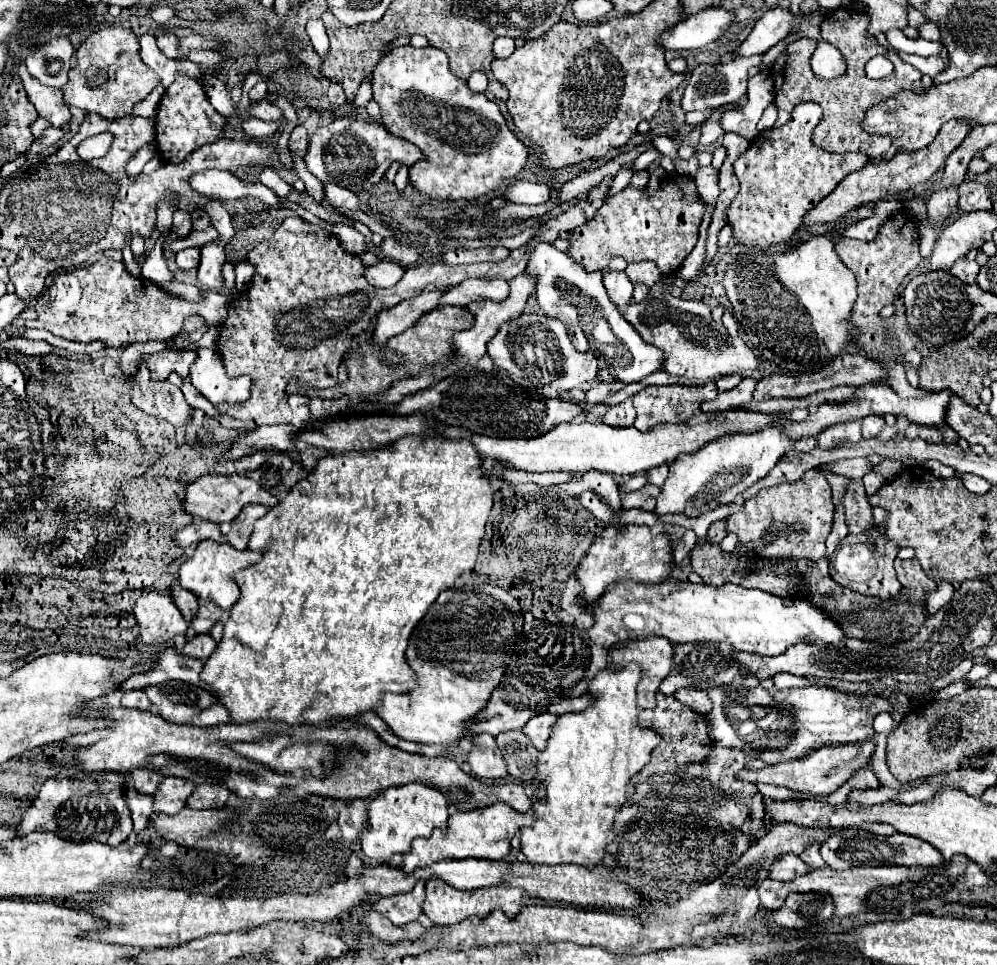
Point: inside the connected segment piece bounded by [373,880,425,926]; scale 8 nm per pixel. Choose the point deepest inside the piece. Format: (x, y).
(403, 908)

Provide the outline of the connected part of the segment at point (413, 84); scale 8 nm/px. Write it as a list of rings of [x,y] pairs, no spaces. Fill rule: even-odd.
[[[433,46],[395,48],[373,70],[371,84],[373,100],[381,108],[383,126],[389,132],[419,146],[421,152],[427,156],[425,160],[419,160],[413,168],[409,168],[409,182],[423,196],[437,202],[477,200],[507,184],[507,180],[519,174],[519,170],[523,168],[529,148],[519,142],[515,134],[507,128],[507,122],[495,102],[487,100],[485,94],[471,92],[465,80],[457,80],[457,76],[451,74],[449,58],[443,50]]]

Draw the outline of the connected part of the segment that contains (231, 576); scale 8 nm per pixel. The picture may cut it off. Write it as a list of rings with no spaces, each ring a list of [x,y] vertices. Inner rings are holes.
[[[213,540],[199,542],[195,548],[195,554],[187,562],[183,562],[179,568],[179,584],[185,590],[191,590],[193,594],[197,594],[199,602],[213,602],[223,610],[231,610],[231,606],[239,598],[239,586],[235,582],[237,570],[257,563],[261,556],[259,552],[235,550],[227,542],[223,544],[213,542]]]

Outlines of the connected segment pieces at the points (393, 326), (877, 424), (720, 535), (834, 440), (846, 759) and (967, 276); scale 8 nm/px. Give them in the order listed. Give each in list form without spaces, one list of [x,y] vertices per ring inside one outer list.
[[[443,290],[427,292],[427,294],[421,294],[421,296],[403,300],[401,304],[393,306],[391,310],[381,312],[377,316],[371,342],[375,346],[381,346],[381,342],[387,342],[391,336],[401,334],[401,330],[407,330],[409,326],[415,326],[417,318],[421,318],[421,314],[439,306],[441,294],[443,294]]]
[[[881,416],[865,418],[863,420],[863,438],[875,438],[883,426],[885,426],[885,420]]]
[[[719,520],[719,522],[713,522],[711,528],[709,528],[709,534],[707,534],[707,544],[713,544],[713,542],[721,542],[725,538],[725,520]]]
[[[845,422],[837,426],[829,426],[825,432],[817,436],[817,446],[821,450],[831,450],[833,446],[841,446],[843,442],[859,442],[861,440],[861,422]]]
[[[871,741],[851,742],[851,744],[841,744],[841,746],[823,746],[823,748],[811,752],[809,756],[805,756],[801,760],[783,762],[783,764],[775,764],[775,766],[765,766],[761,770],[745,768],[745,770],[741,770],[741,774],[737,774],[737,778],[745,780],[745,782],[753,782],[753,784],[767,782],[767,784],[789,788],[789,790],[809,792],[809,794],[815,794],[815,796],[829,796],[843,782],[847,782],[861,766],[865,766],[869,762],[869,756],[872,756],[874,749],[875,746]]]
[[[963,258],[963,260],[955,262],[955,266],[951,268],[951,274],[957,276],[965,284],[977,284],[977,270],[981,270],[981,266],[975,260]]]

